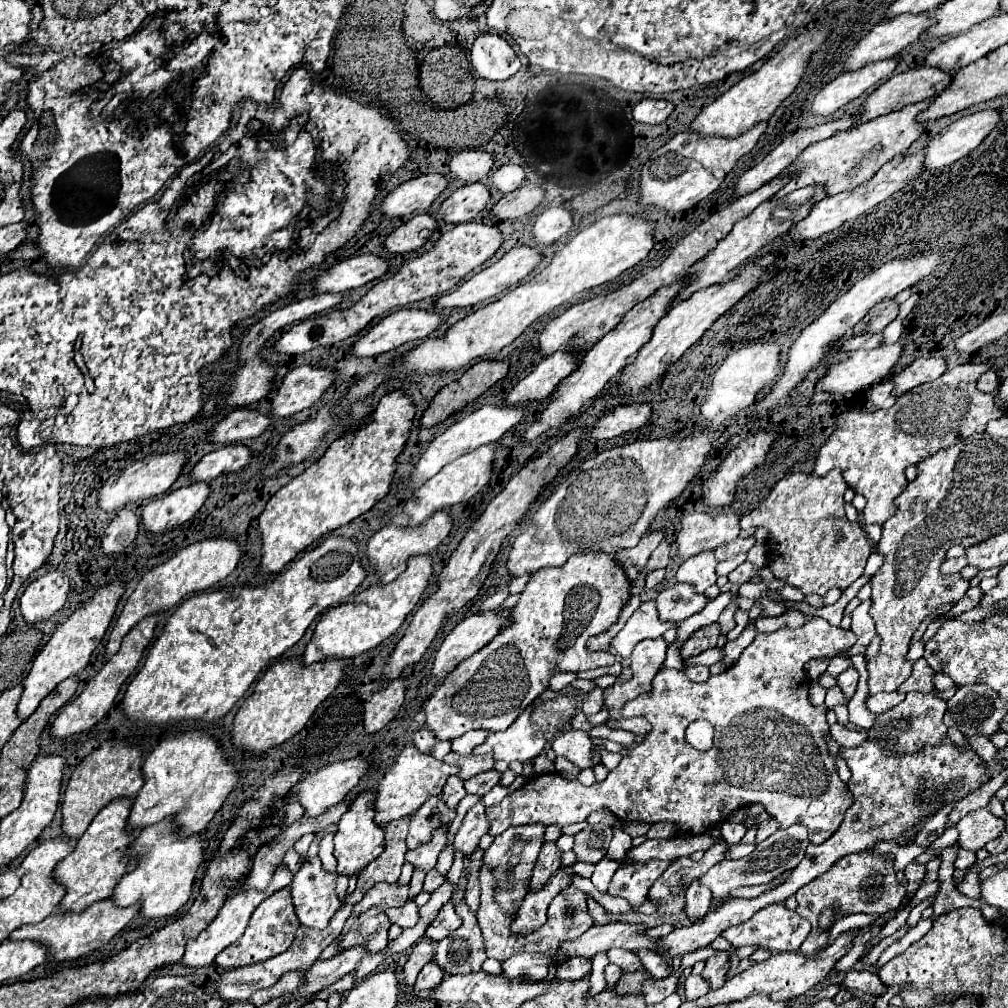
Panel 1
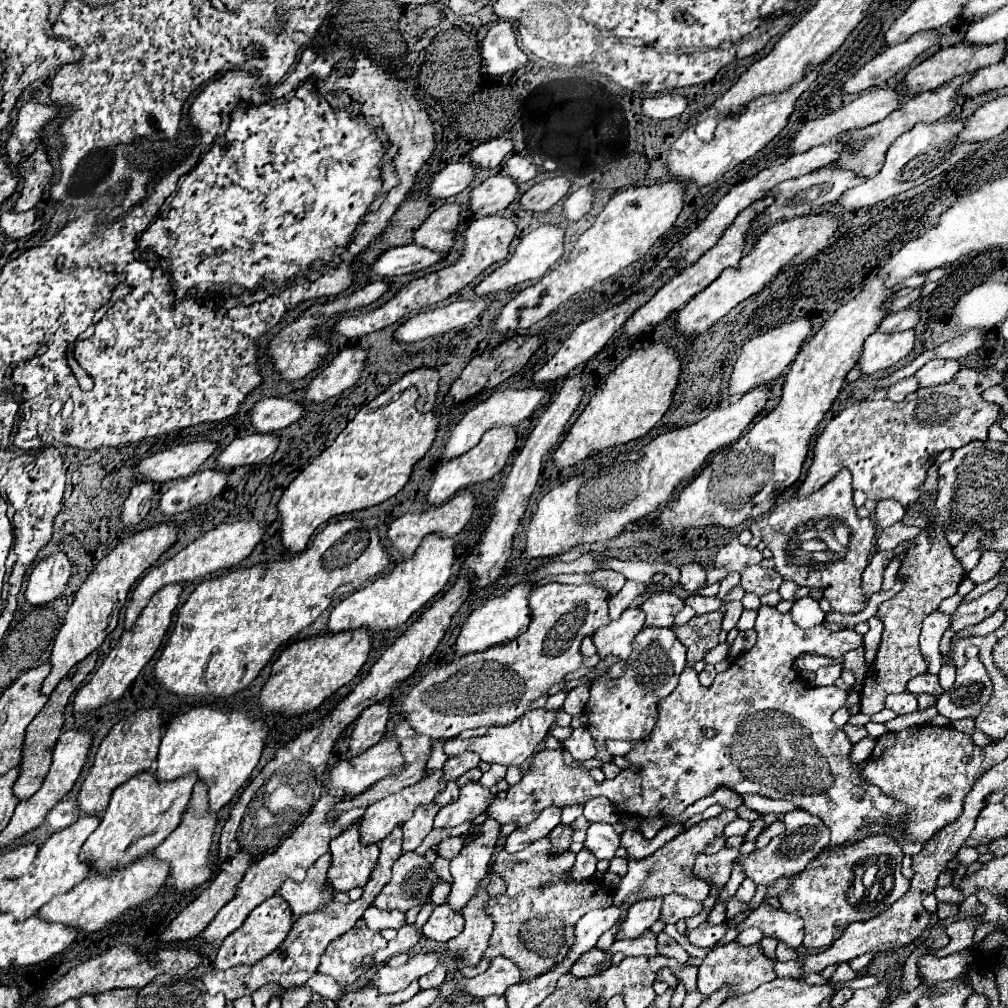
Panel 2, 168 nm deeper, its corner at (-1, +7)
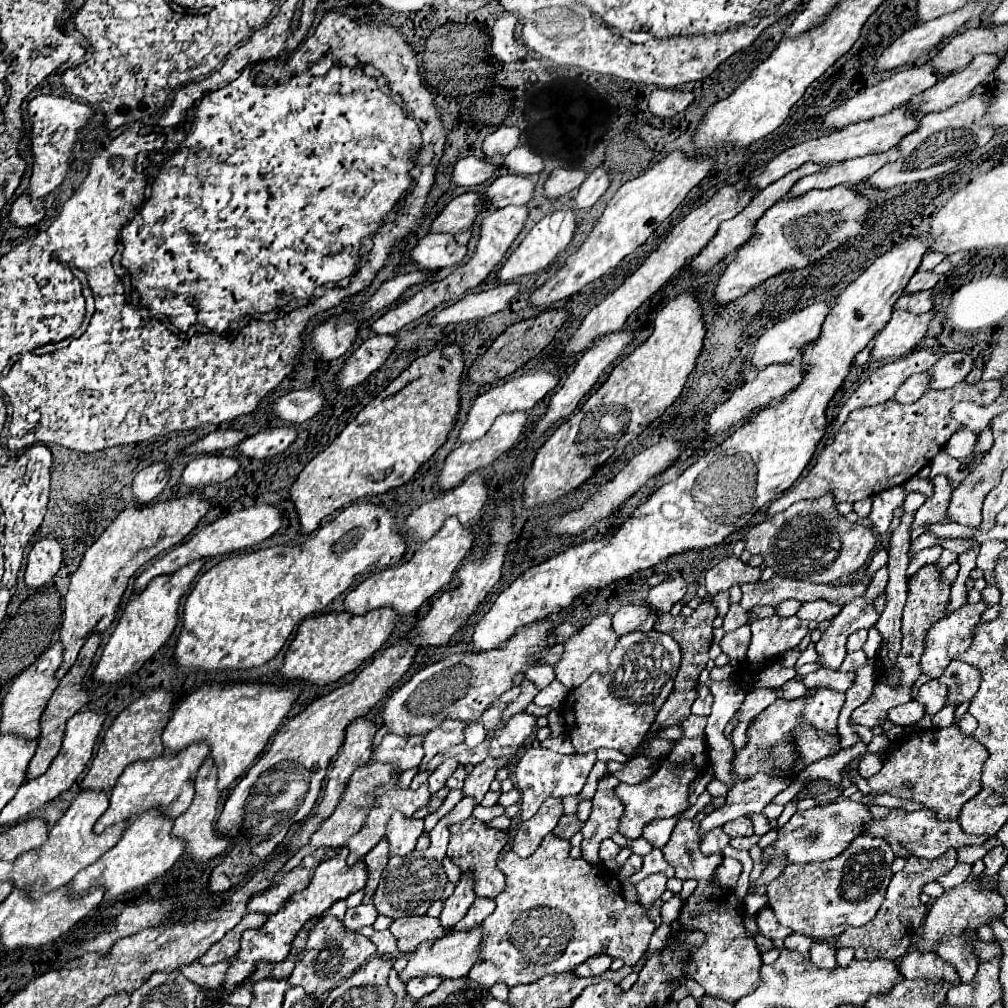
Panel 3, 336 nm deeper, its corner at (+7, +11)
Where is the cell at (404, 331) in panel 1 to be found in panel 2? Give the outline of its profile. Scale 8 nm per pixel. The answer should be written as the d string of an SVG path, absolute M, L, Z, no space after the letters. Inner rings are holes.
M474 298L474 300L456 300L446 306L426 310L406 320L396 330L394 338L398 342L416 342L436 334L444 334L448 330L474 322L478 316L482 316L488 304L490 304L490 298Z

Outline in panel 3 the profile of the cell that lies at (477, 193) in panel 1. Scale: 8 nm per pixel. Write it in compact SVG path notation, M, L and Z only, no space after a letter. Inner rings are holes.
M502 174L490 186L486 186L484 198L490 200L494 208L504 208L510 204L526 204L534 194L534 182L518 174Z

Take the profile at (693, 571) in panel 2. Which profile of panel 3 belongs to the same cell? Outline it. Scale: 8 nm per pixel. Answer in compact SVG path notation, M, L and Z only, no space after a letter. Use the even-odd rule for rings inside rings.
M672 574L668 580L656 584L654 588L650 588L646 604L650 604L660 614L664 614L672 608L672 604L676 604L684 598L686 586L688 586L688 582L680 574Z

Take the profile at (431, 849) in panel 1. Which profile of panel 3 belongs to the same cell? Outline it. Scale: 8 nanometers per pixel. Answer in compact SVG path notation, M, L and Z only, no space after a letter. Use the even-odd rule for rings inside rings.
M486 758L482 764L474 766L474 770L466 776L464 780L464 796L470 796L476 800L476 804L482 802L484 794L490 790L490 782L494 780L494 774L500 766L506 766L506 760L496 760L496 758Z

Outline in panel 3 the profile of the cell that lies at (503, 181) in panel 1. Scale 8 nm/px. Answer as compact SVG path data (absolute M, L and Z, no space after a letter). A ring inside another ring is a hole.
M518 146L514 148L506 158L504 158L504 166L508 172L512 174L524 174L524 176L534 176L544 168L542 158L532 152L528 146Z

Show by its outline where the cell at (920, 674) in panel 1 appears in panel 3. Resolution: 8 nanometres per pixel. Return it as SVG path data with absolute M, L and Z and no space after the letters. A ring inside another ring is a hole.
M930 680L930 682L926 682L926 684L918 690L916 700L918 700L920 704L924 704L924 706L926 706L926 712L932 716L932 714L936 714L938 710L944 708L946 686L940 684L938 680Z

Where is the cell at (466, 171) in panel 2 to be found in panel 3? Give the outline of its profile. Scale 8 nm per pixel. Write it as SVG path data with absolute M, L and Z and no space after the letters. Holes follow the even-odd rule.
M468 156L456 162L454 166L454 176L452 176L452 184L454 186L474 186L474 184L482 184L486 182L492 174L494 174L496 166L476 158L476 156Z

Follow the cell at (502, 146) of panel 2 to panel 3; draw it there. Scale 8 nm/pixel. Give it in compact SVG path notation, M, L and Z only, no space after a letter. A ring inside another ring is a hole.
M502 126L496 132L488 134L482 142L482 152L486 158L494 156L506 156L512 148L518 146L520 130L516 126Z

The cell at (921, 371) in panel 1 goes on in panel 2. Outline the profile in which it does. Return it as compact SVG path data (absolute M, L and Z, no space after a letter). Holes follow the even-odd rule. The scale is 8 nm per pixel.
M932 360L916 372L916 378L918 378L922 388L938 386L938 384L950 382L960 368L962 366L960 366L958 360Z

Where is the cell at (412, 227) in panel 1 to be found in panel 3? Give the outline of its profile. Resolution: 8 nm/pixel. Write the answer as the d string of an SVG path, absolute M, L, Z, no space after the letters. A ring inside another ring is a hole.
M466 192L466 194L456 196L436 216L436 220L430 226L430 232L436 232L436 234L452 234L458 244L466 246L468 240L470 240L470 236L472 236L472 232L470 232L472 222L478 216L478 212L482 210L482 204L484 202L474 192Z

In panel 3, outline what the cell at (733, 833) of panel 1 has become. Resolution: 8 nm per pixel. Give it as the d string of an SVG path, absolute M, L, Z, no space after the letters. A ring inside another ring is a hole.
M742 816L738 820L730 820L722 826L722 830L728 834L728 836L752 836L754 834L754 826L752 826L752 820L748 816Z

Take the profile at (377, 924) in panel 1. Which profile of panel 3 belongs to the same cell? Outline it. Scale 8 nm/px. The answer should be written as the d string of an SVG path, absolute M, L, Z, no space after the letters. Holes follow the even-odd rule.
M326 914L324 920L318 920L318 924L310 930L304 958L296 964L288 982L292 986L302 986L306 992L314 996L320 996L336 988L342 980L352 976L362 964L366 964L374 956L376 956L376 944L372 944L366 936L354 930L346 930L346 926L336 916Z

